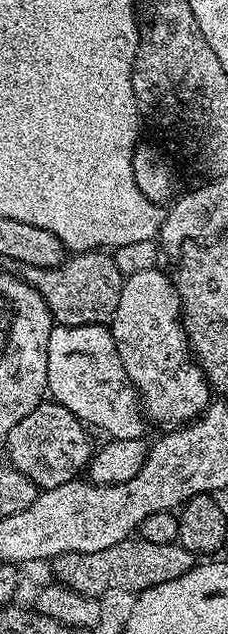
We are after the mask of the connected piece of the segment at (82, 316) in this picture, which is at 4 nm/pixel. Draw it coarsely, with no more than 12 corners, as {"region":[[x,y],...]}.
{"region":[[107,251],[22,266],[61,325],[110,326],[124,271]]}

